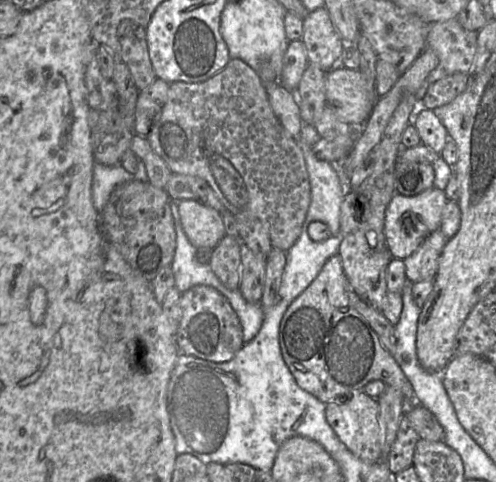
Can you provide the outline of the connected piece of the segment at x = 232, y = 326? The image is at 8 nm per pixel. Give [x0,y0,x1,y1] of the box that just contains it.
[176,285,243,362]

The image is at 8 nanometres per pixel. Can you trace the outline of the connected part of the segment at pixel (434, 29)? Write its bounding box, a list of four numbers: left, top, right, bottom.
[417,18,478,104]

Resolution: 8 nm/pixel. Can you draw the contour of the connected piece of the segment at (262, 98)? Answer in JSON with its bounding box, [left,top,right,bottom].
[147,58,311,252]

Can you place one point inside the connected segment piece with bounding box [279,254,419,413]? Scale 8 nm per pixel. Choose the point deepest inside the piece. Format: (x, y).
(331, 350)

